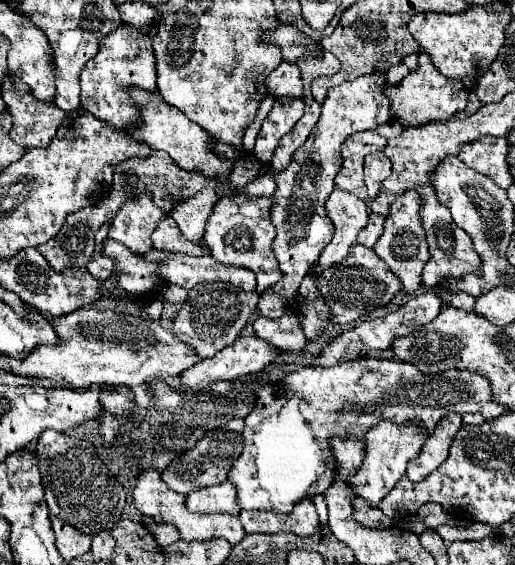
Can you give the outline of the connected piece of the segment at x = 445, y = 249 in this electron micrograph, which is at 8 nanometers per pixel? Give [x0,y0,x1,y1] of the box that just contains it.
[415,184,481,288]

